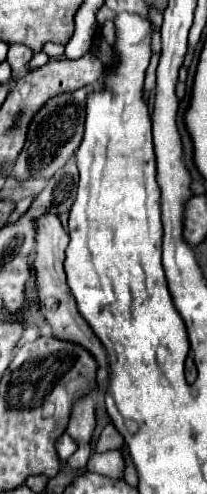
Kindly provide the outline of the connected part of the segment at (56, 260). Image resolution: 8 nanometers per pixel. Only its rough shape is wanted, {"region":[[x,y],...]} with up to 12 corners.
{"region":[[36,219],[40,311],[58,339],[80,343],[100,367],[106,351],[80,315],[64,273],[68,233]]}

